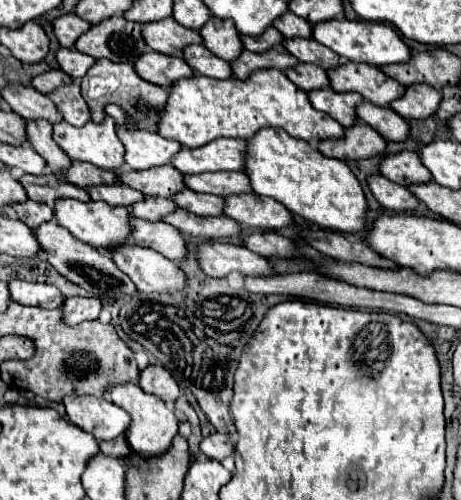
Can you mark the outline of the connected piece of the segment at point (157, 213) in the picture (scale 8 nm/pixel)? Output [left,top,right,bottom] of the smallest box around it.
[132,198,178,222]

